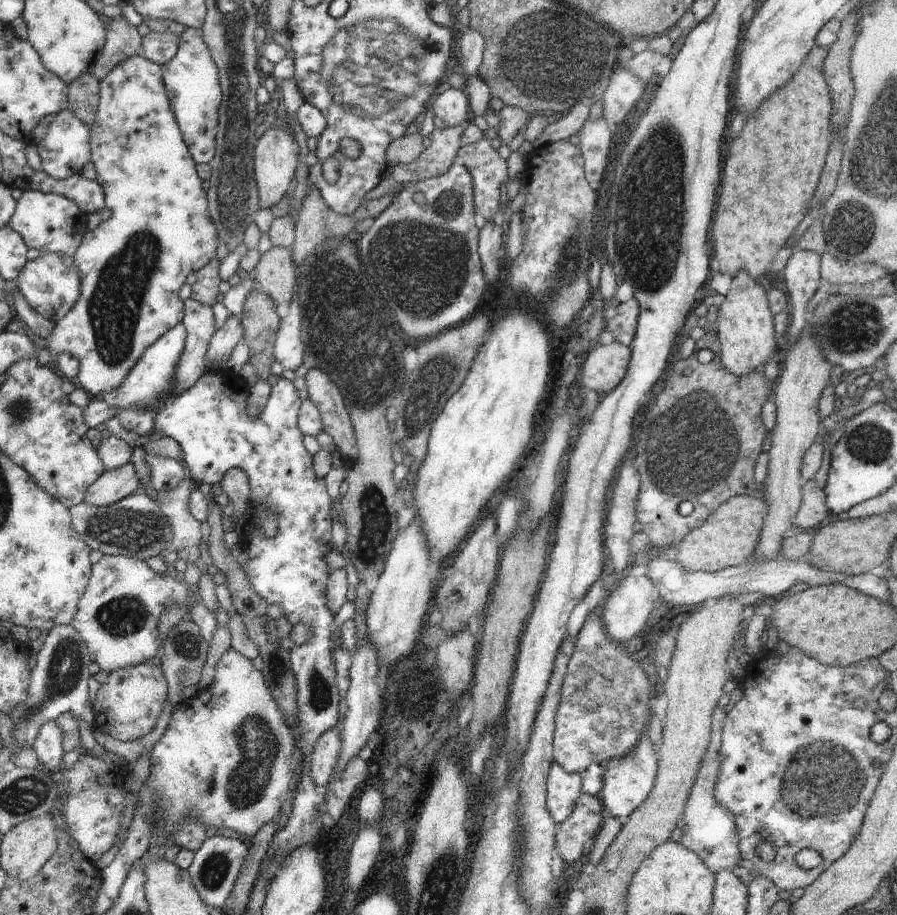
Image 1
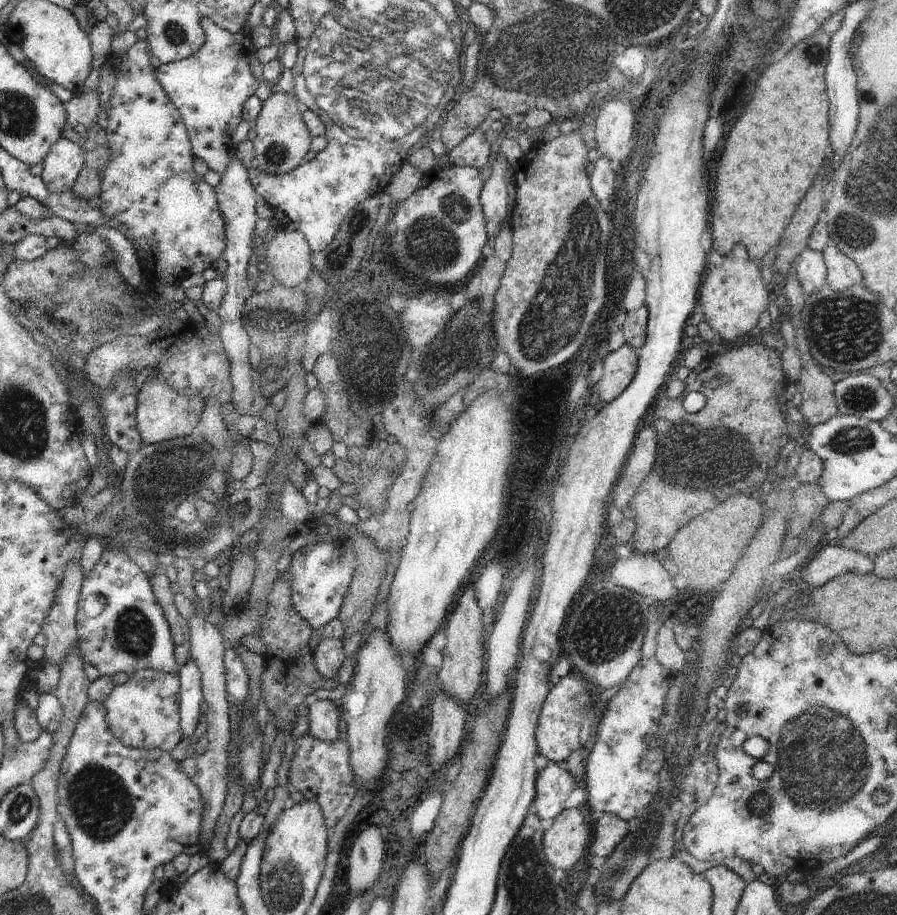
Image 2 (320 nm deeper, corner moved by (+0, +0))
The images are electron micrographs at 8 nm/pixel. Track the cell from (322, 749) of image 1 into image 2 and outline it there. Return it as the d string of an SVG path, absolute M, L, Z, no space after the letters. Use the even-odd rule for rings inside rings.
M318 699L308 708L308 732L315 739L331 743L342 738L338 730L340 709L329 699Z

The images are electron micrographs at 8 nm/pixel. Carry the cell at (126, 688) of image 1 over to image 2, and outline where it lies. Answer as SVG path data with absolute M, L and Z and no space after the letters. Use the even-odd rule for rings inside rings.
M152 669L139 670L125 683L116 685L103 701L108 728L124 746L131 749L158 750L170 753L183 740L180 722L179 671L165 673Z

